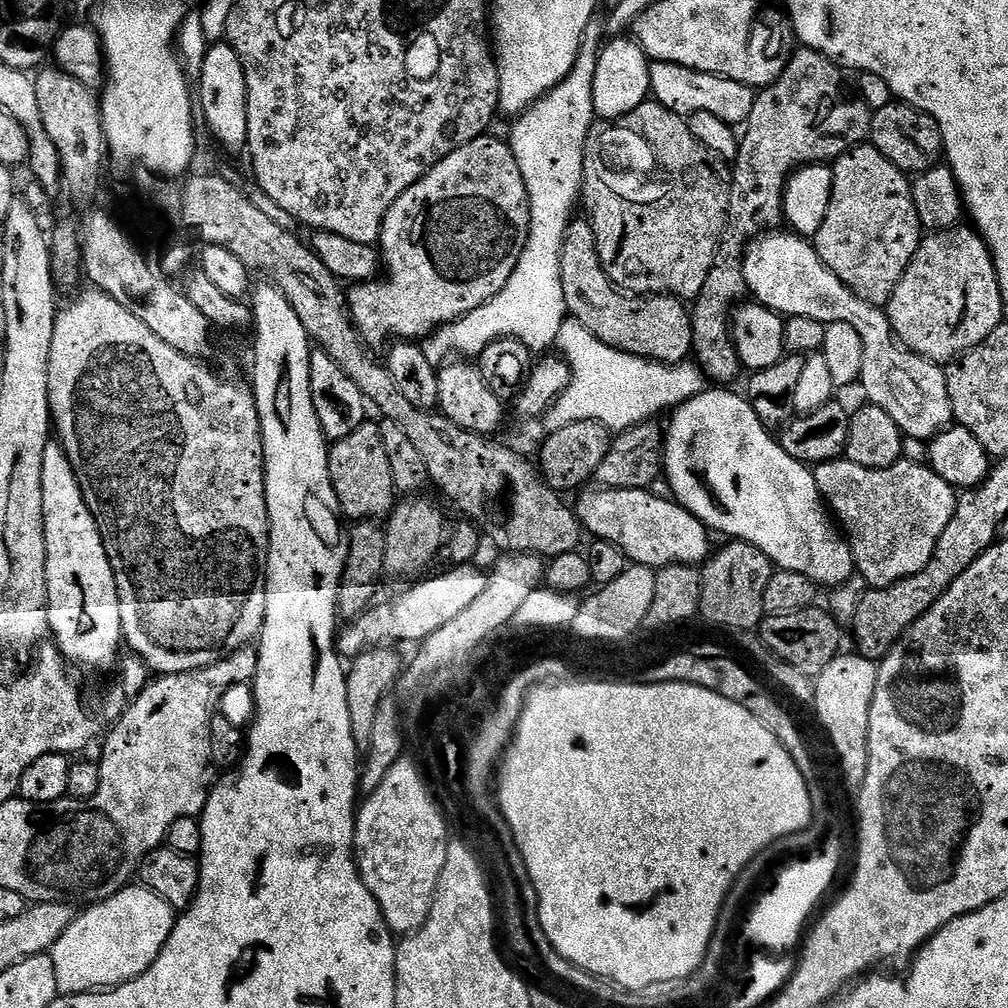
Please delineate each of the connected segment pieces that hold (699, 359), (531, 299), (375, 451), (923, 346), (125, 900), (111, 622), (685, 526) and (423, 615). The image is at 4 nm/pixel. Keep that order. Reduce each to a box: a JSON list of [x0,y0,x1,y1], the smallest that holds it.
[[690,46,873,386],[422,16,606,365],[328,422,398,521],[886,226,1006,362],[50,886,177,996],[42,442,122,668],[574,487,714,570],[337,562,488,660]]

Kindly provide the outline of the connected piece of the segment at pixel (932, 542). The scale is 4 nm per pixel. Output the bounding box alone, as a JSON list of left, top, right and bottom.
[814,458,957,588]

